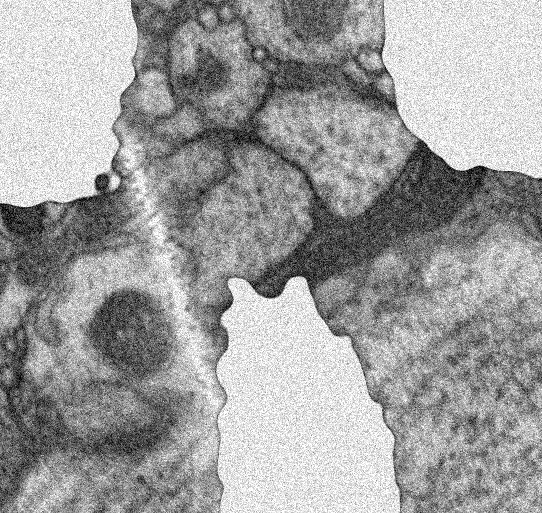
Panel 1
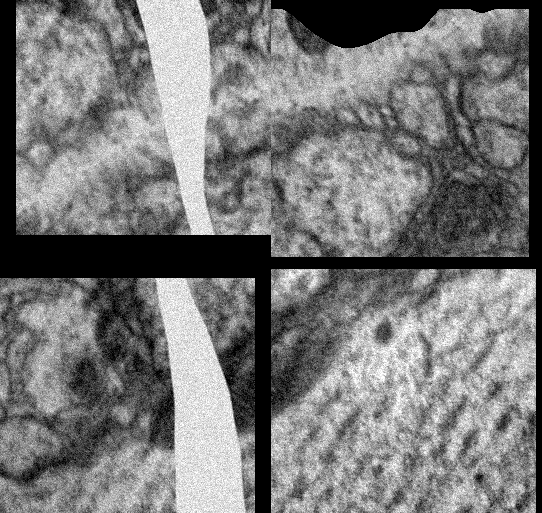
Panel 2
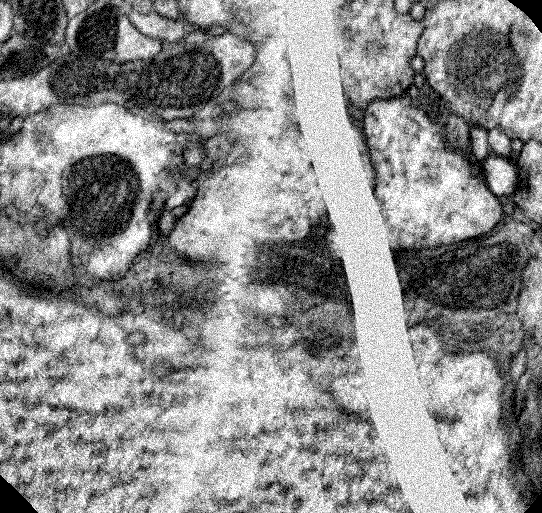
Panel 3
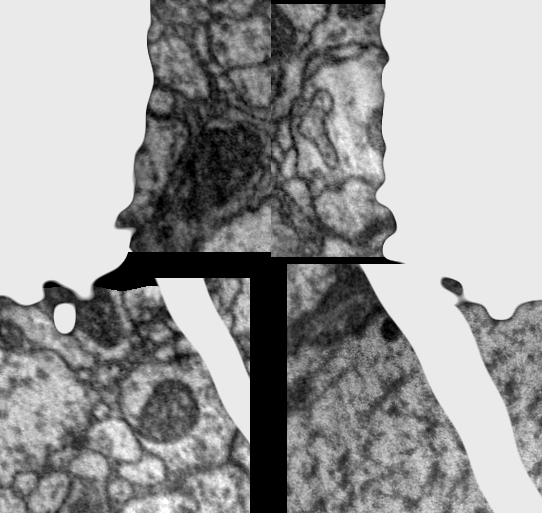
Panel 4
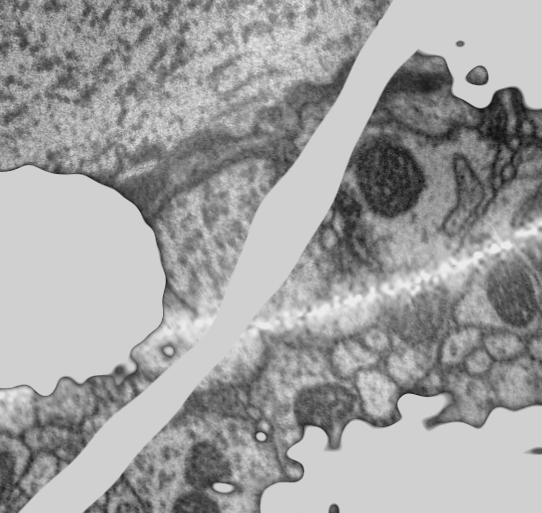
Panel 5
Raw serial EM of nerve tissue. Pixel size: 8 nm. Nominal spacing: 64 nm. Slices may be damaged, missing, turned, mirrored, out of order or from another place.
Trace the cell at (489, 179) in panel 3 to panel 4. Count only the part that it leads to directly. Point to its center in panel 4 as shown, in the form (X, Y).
(159, 100)

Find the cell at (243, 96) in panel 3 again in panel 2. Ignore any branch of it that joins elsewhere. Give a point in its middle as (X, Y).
(137, 163)

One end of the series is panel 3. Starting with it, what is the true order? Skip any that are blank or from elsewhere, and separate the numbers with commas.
3, 1, 5, 4, 2

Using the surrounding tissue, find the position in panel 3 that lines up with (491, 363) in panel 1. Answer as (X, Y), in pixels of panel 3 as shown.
(342, 459)

